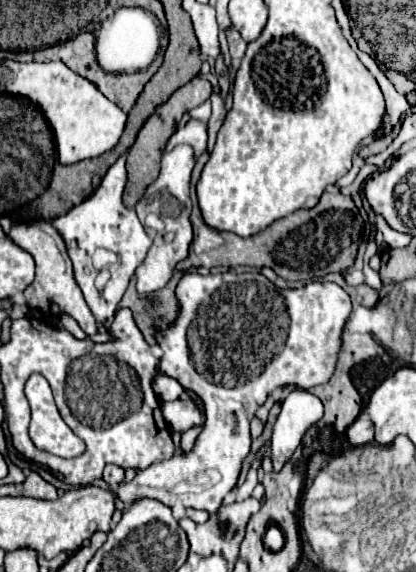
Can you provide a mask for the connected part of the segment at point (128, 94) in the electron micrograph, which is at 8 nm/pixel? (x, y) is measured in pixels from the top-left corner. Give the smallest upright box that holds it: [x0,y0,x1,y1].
[83,64,161,112]

